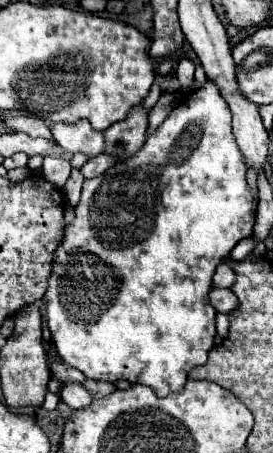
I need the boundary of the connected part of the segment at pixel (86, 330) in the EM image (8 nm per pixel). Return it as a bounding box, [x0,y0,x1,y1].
[46,81,256,397]

